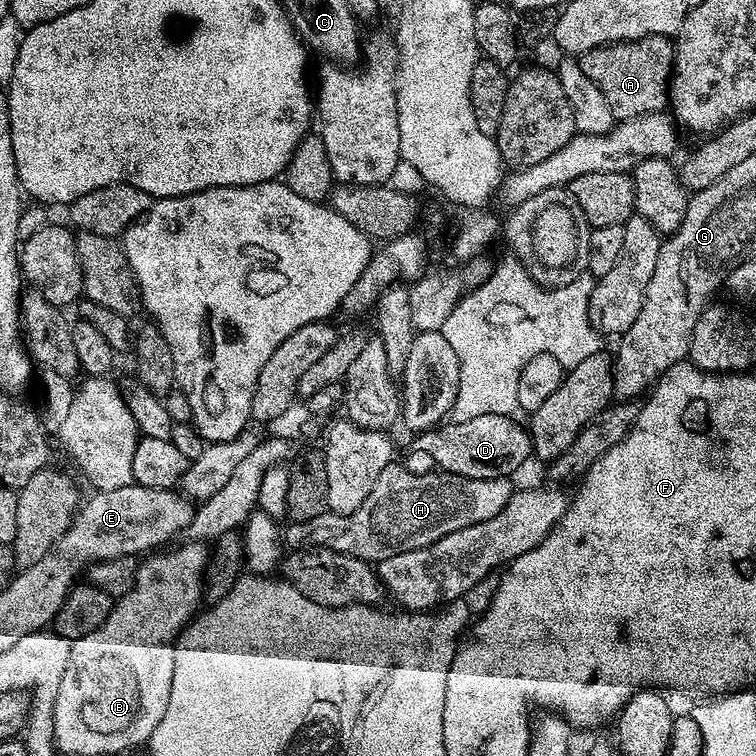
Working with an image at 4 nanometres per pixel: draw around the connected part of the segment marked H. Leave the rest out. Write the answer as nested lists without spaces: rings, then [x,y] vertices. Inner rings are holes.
[[[393,462],[378,474],[374,490],[366,494],[366,502],[348,516],[325,511],[313,520],[292,522],[282,532],[289,549],[301,545],[329,548],[360,560],[379,562],[406,550],[418,550],[462,530],[494,518],[510,502],[514,485],[508,478],[462,478],[439,470],[411,472],[399,462]],[[289,544],[289,545],[288,545]]]

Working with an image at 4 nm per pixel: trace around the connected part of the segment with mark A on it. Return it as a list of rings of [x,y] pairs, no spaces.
[[[647,36],[637,40],[623,40],[621,44],[606,44],[579,57],[579,63],[590,82],[596,83],[606,96],[607,105],[617,121],[633,120],[648,112],[663,112],[669,107],[668,89],[672,78],[672,63],[676,49],[666,36]]]

